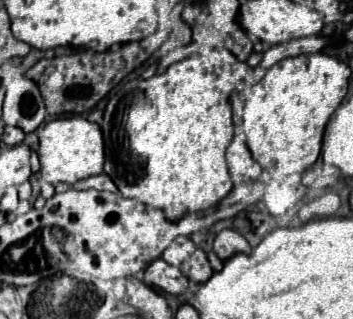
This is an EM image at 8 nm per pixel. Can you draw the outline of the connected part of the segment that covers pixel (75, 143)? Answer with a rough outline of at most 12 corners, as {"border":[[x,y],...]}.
{"border":[[84,117],[38,129],[44,181],[74,185],[100,175],[105,146]]}

